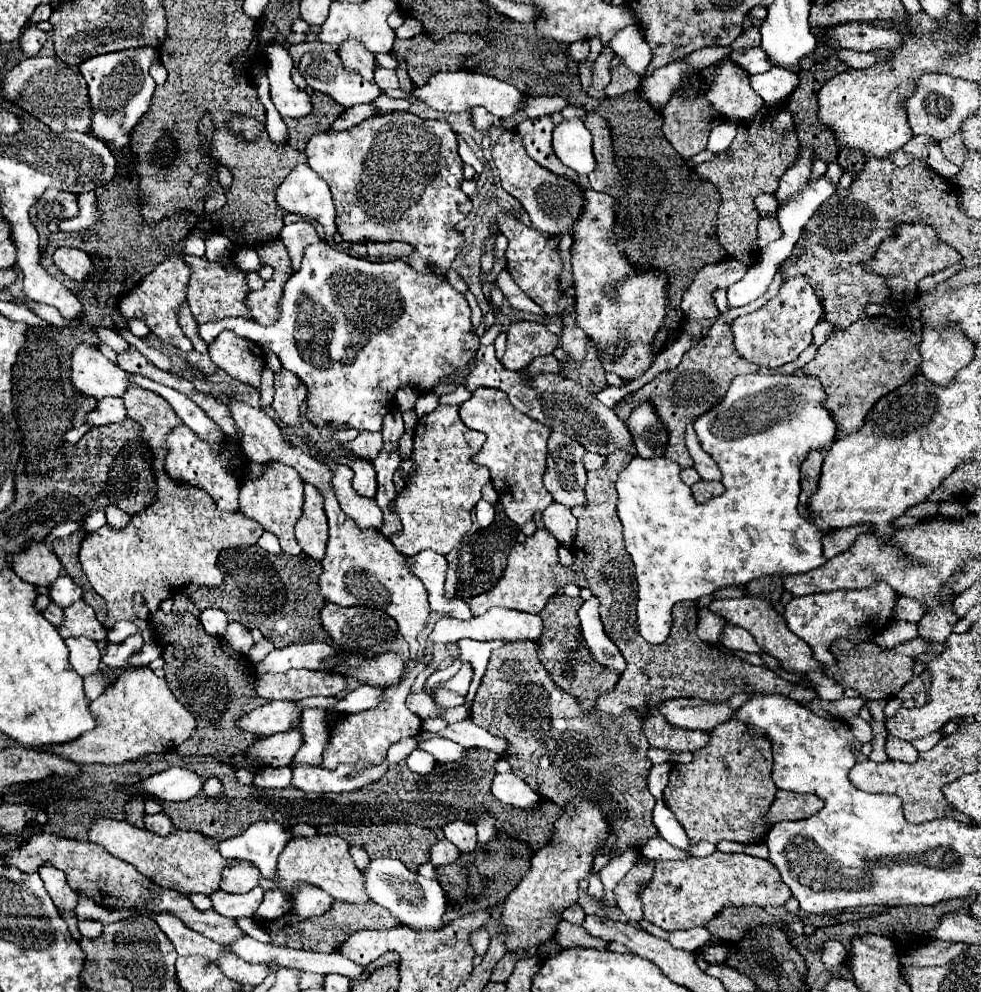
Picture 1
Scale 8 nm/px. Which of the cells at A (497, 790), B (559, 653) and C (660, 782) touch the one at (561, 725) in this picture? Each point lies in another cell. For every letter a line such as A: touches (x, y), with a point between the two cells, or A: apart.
A: touches (526, 784)
B: touches (560, 687)
C: touches (647, 783)

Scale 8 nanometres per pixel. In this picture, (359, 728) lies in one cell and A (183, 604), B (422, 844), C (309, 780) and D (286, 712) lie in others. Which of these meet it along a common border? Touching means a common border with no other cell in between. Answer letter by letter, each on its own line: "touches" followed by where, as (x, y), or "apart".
A: apart
B: apart
C: touches (337, 766)
D: apart

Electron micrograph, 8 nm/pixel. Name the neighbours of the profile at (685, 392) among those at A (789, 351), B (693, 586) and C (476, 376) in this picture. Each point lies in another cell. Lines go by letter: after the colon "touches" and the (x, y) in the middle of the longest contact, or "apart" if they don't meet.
A: touches (738, 351)
B: touches (726, 393)
C: touches (618, 416)

